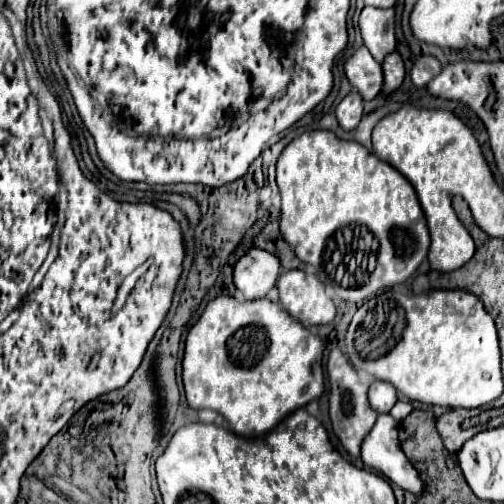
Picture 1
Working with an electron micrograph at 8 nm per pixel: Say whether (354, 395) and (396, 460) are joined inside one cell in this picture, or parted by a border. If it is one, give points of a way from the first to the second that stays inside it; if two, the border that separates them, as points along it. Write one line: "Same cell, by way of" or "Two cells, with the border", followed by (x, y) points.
Two cells, with the border (359, 457), (362, 441), (374, 426), (379, 414)

